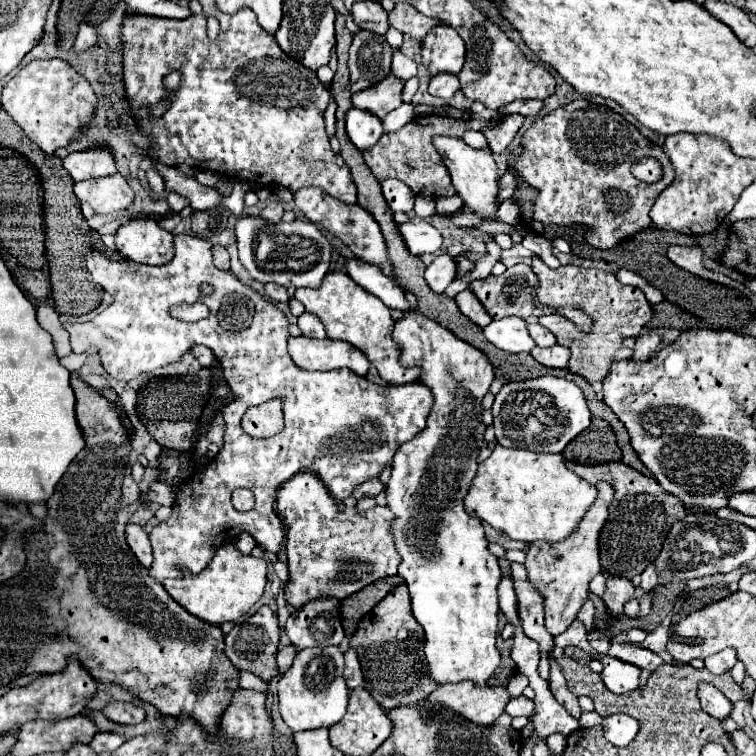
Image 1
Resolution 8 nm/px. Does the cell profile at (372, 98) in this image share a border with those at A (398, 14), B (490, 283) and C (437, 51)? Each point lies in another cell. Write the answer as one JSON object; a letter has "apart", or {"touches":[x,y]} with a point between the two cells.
{"A":"apart","B":"apart","C":"apart"}

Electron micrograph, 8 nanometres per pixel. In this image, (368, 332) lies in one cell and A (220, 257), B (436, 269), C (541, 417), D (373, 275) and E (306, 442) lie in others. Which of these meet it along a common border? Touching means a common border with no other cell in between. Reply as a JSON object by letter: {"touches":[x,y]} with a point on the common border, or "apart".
{"A":"apart","B":"apart","C":"apart","D":{"touches":[366,290]},"E":{"touches":[402,383]}}

